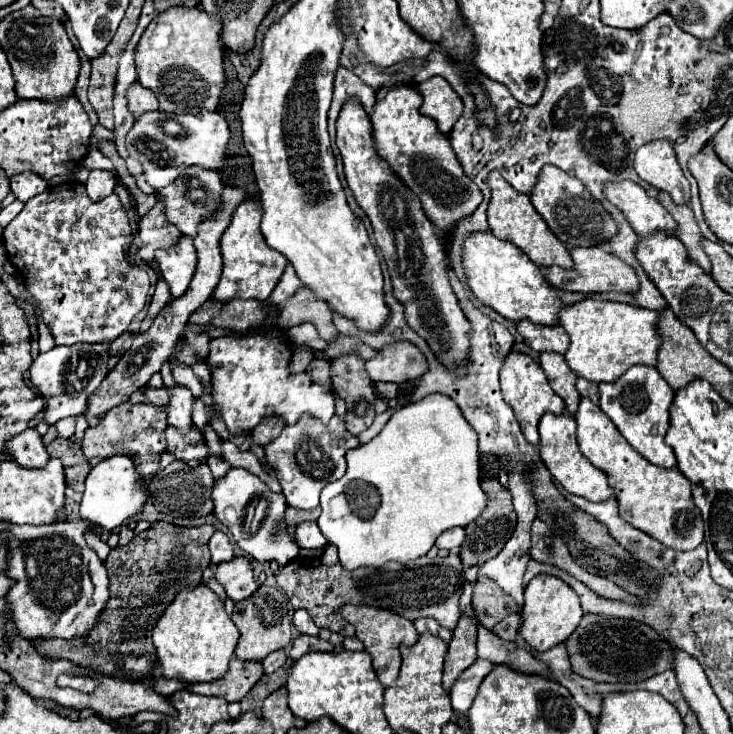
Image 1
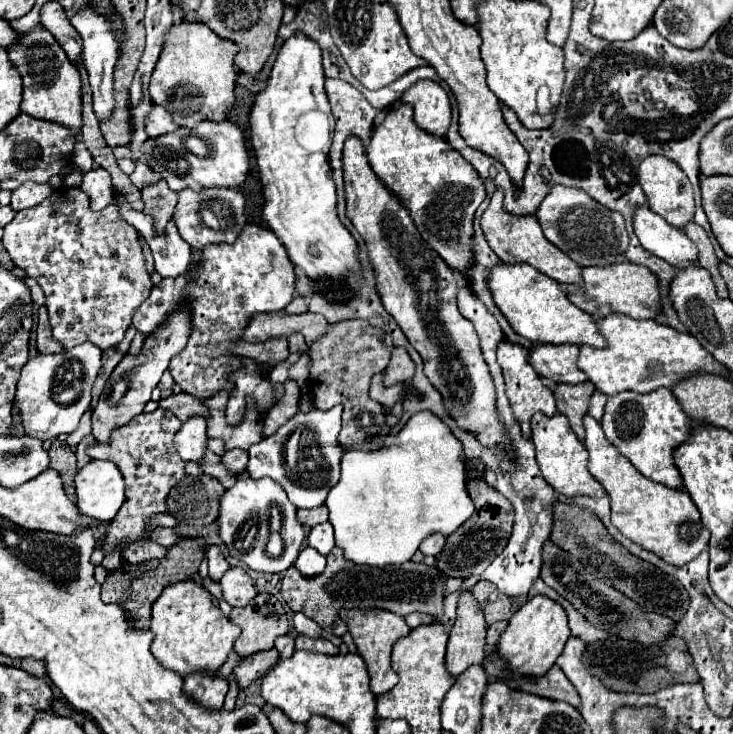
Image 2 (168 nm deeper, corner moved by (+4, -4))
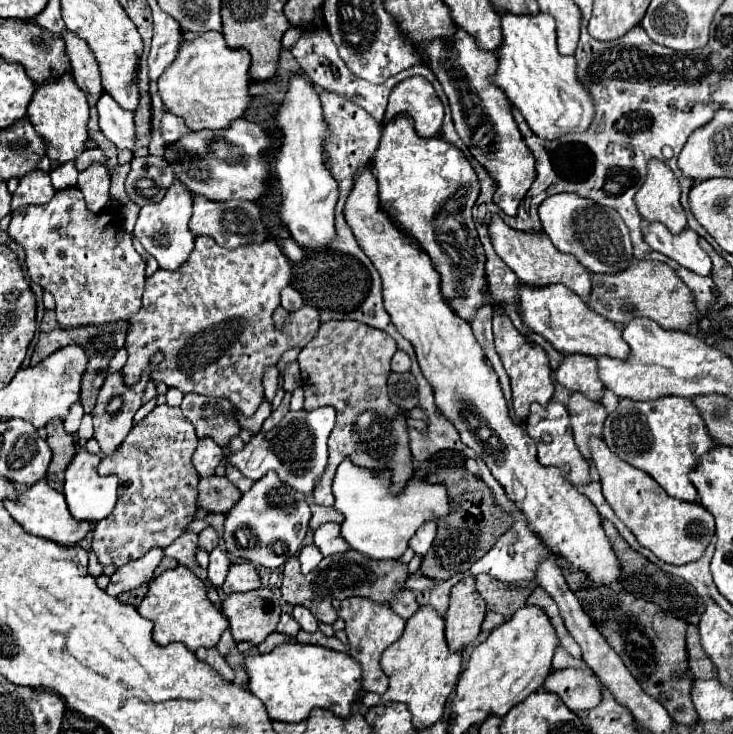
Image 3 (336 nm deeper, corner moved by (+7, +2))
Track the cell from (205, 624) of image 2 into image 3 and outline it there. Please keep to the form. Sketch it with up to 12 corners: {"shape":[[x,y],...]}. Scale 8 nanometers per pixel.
{"shape":[[184,565],[156,577],[136,609],[162,647],[216,647],[228,619]]}

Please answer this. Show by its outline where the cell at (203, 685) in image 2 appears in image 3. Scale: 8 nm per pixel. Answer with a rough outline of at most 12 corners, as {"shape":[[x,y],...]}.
{"shape":[[216,647],[198,649],[200,661],[210,663],[224,679],[234,679],[232,667]]}

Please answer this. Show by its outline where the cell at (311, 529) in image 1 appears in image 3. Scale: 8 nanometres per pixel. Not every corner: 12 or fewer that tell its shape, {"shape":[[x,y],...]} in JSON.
{"shape":[[338,523],[320,525],[314,545],[322,555],[346,553]]}

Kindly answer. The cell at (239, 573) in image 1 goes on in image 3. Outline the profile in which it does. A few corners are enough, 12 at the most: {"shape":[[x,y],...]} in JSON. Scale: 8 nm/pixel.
{"shape":[[250,563],[230,565],[222,593],[260,587],[260,575]]}

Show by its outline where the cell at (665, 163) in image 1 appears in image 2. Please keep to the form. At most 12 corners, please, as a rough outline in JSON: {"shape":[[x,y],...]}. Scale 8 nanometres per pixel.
{"shape":[[663,155],[639,165],[647,205],[673,227],[693,219],[681,167]]}

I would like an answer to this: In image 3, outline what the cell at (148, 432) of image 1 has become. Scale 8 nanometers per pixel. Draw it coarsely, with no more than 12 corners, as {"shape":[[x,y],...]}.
{"shape":[[156,407],[98,473],[118,475],[94,525],[122,567],[186,533],[198,511],[194,425]]}

